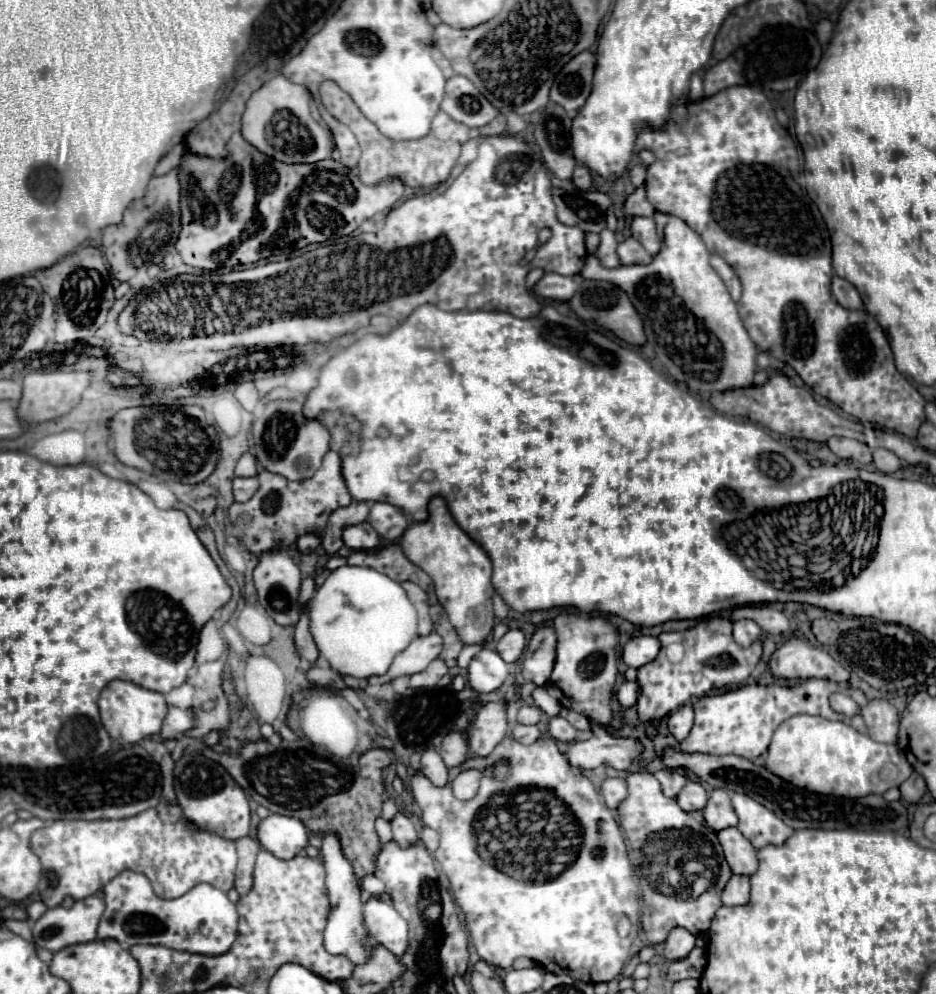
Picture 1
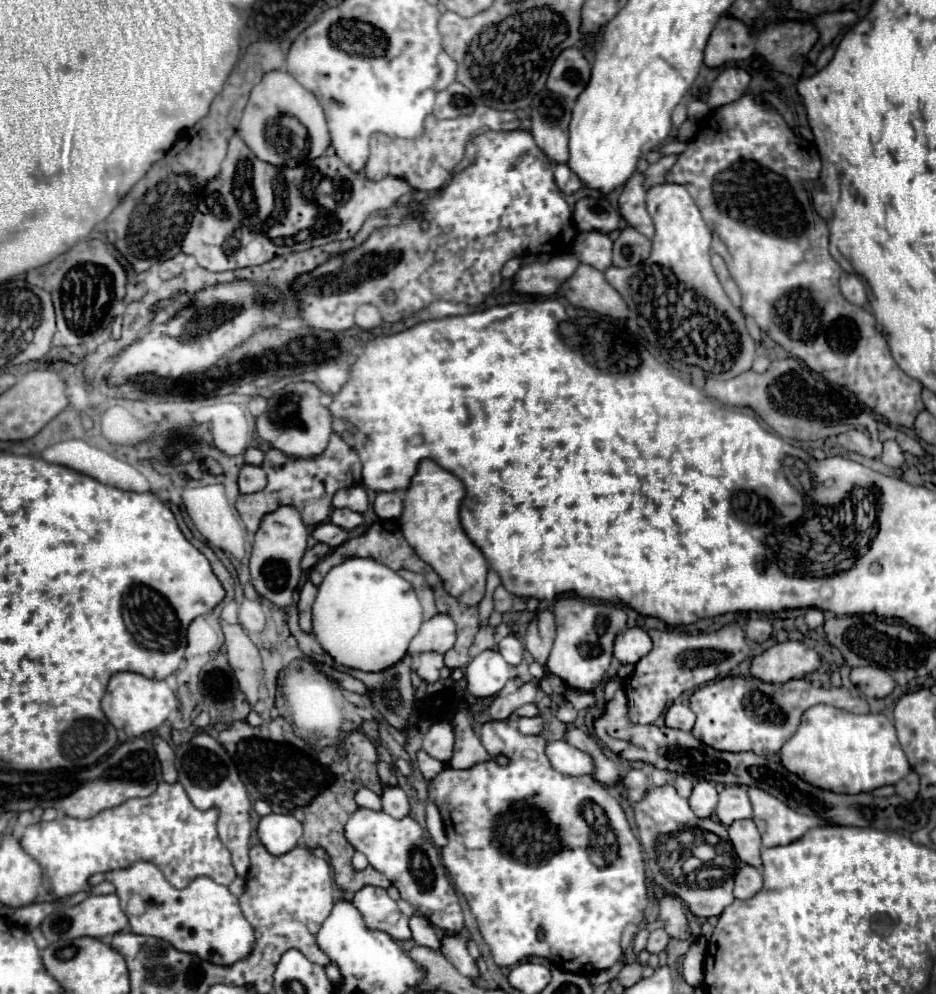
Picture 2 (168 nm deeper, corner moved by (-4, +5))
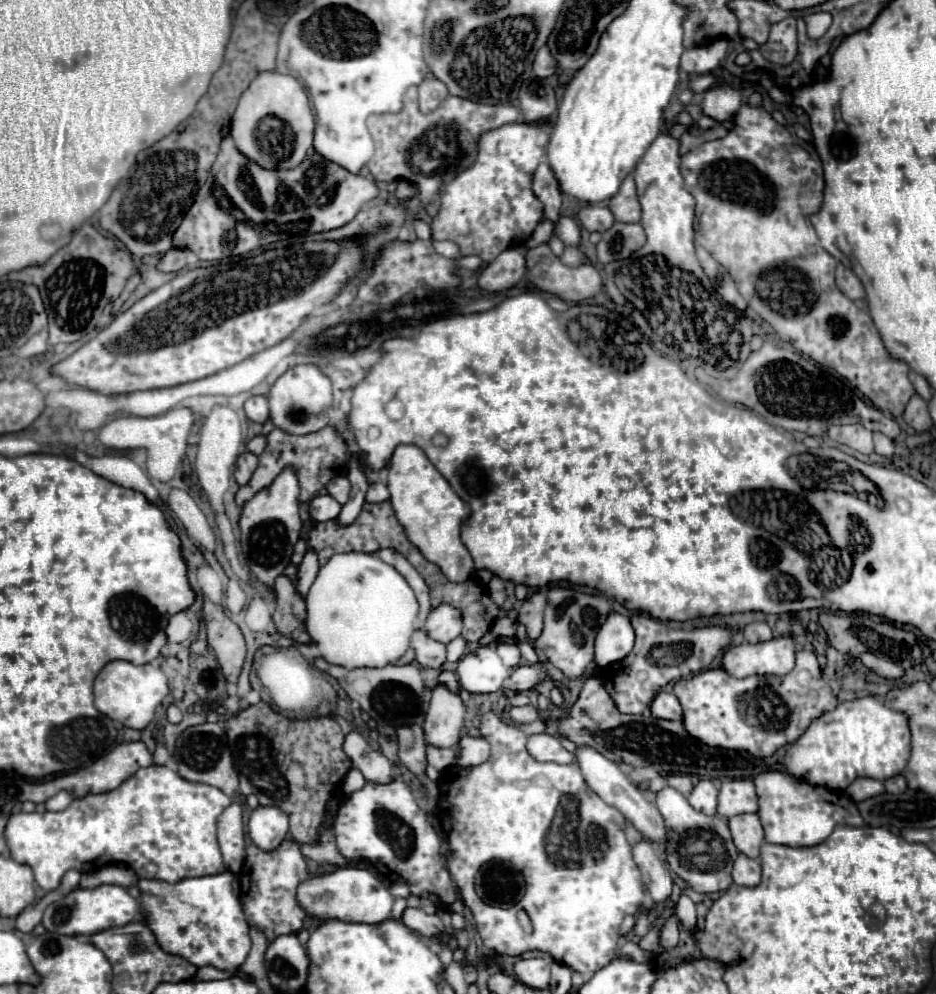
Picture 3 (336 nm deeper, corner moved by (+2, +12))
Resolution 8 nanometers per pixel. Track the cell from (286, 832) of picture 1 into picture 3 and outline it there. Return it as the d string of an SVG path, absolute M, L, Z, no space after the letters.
M257 807L253 809L247 827L251 841L259 849L273 851L289 831L289 817L277 807Z

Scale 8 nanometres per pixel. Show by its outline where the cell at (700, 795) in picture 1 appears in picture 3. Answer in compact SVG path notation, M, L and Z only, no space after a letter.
M701 779L689 795L689 803L705 815L717 815L717 787L709 779Z

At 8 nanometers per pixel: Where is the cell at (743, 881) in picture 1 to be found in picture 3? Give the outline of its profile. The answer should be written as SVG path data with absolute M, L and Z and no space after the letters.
M739 853L735 865L733 865L733 881L737 885L755 887L761 881L761 865L755 859L749 859L747 855Z

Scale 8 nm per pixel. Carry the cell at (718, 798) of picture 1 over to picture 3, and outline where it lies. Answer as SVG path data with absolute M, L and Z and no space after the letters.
M725 779L719 789L719 815L733 817L741 813L757 813L757 793L751 779Z

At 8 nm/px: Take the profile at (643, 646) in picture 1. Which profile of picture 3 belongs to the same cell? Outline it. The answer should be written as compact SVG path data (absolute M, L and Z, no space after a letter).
M609 613L607 621L601 625L595 637L595 663L607 667L615 661L621 661L633 649L635 633L629 617L621 613Z

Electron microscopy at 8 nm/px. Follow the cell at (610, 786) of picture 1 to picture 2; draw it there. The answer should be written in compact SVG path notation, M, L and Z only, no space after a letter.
M629 770L623 776L621 784L623 784L621 796L629 802L639 802L649 788L649 778L643 774L643 770Z

